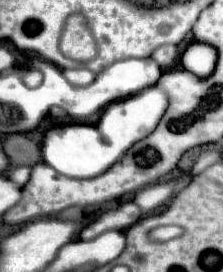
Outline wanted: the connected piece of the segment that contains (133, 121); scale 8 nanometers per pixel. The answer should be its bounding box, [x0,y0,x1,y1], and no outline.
[43,86,169,178]

